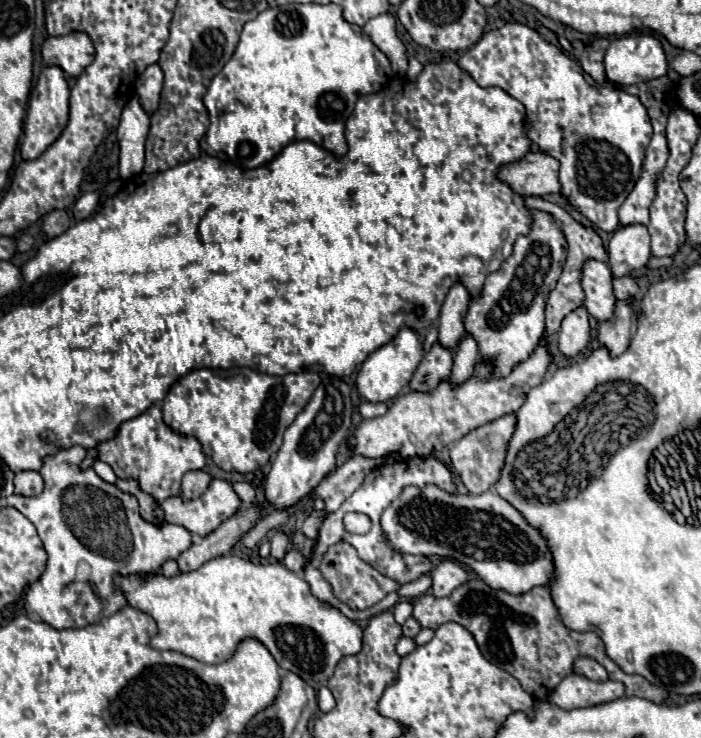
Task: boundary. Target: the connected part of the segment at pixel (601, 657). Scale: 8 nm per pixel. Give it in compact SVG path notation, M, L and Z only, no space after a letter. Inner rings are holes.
M472 578L462 584L450 598L436 598L430 592L420 596L414 602L412 616L422 628L436 630L440 624L446 622L458 622L468 628L474 634L478 648L484 652L484 656L492 664L498 664L506 672L512 672L512 676L520 680L522 688L534 700L548 698L556 684L564 676L572 674L572 662L578 656L590 656L598 660L608 670L610 680L620 680L626 686L626 696L646 698L656 704L662 704L668 698L666 690L654 686L644 676L622 672L622 668L606 654L604 642L598 634L574 632L566 628L548 588L534 588L524 596L512 596L508 592L490 588L482 578Z

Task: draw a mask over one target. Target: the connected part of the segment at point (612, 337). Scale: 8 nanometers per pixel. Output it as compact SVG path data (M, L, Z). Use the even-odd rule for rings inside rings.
M618 300L616 316L608 322L602 322L598 328L598 342L604 346L612 358L624 354L630 346L630 332L632 332L632 306Z

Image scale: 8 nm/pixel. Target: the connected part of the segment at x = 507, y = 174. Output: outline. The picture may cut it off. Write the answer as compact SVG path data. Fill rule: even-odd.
M544 150L526 154L522 160L500 168L500 180L522 196L548 196L562 190L558 180L560 162Z

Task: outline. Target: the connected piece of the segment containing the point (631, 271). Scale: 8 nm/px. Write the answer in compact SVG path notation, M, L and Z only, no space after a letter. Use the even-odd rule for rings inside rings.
M620 226L608 246L608 264L616 278L640 278L648 274L648 262L652 258L650 234L644 226Z

